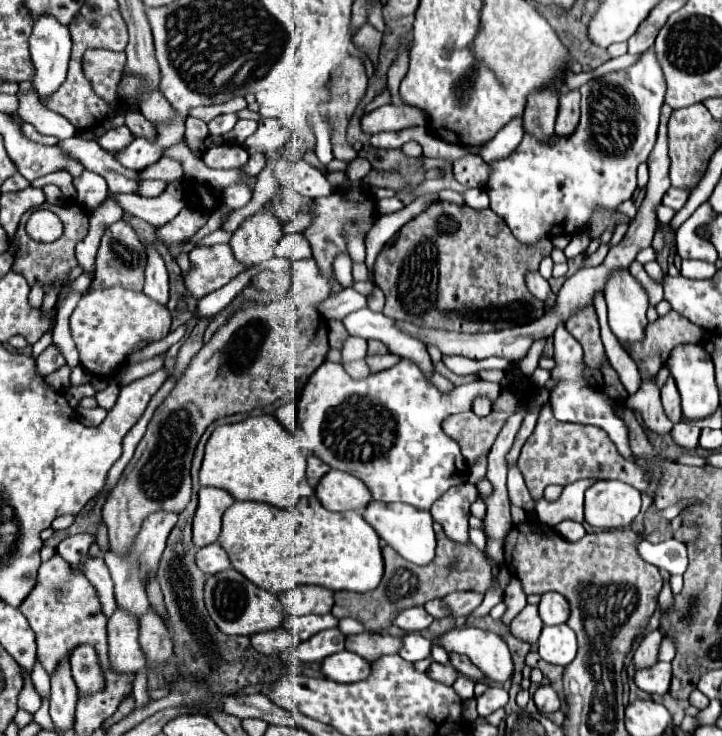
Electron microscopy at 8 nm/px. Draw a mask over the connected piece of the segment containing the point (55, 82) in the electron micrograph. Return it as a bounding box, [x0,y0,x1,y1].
[30,16,72,104]

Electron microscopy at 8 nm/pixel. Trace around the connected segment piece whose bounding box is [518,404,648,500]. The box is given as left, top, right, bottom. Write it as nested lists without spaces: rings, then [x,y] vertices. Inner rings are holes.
[[[544,404],[536,422],[532,436],[522,446],[518,458],[520,472],[534,500],[542,498],[542,492],[550,484],[572,484],[582,478],[600,478],[600,480],[620,480],[640,492],[648,488],[646,468],[638,462],[628,462],[614,448],[614,442],[602,432],[602,428],[592,425],[566,424],[558,422],[552,414],[552,406]]]

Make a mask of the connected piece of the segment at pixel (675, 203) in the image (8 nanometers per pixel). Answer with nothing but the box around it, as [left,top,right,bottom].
[662,186,692,212]

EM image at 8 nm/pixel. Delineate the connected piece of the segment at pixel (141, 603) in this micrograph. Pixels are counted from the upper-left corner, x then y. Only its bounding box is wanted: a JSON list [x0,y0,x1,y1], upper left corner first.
[104,512,178,622]

